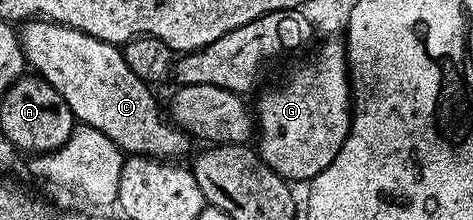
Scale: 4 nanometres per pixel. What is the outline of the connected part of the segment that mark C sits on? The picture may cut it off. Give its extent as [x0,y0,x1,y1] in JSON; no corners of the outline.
[17,17,187,161]

